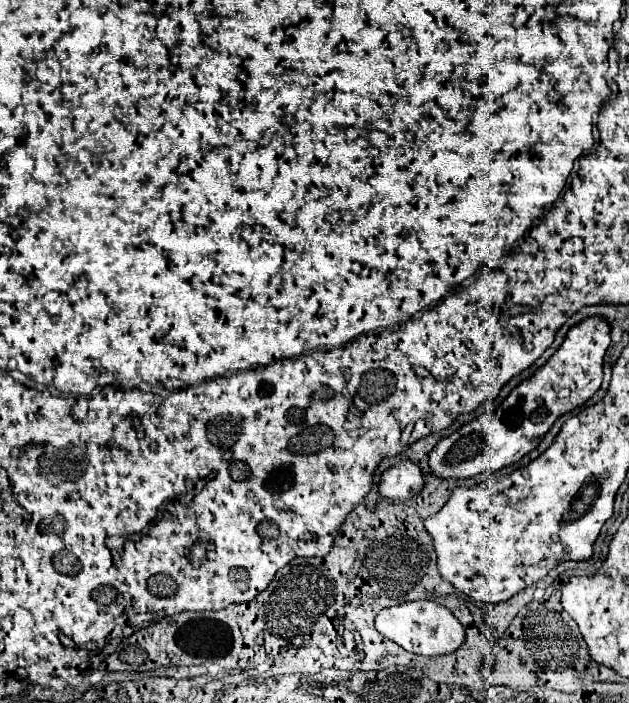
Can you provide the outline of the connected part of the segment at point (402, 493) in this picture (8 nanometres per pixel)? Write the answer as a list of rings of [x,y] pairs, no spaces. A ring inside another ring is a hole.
[[[403,460],[401,464],[393,466],[381,476],[379,492],[393,502],[405,502],[413,496],[417,496],[423,488],[423,474],[421,470],[411,462]]]

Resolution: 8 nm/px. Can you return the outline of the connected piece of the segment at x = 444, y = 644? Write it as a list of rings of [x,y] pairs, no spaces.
[[[415,600],[415,602],[405,602],[401,606],[387,608],[375,618],[375,628],[385,638],[405,648],[407,652],[421,654],[421,656],[451,654],[457,648],[461,648],[461,644],[465,642],[465,628],[461,626],[461,622],[447,608],[431,600]]]

